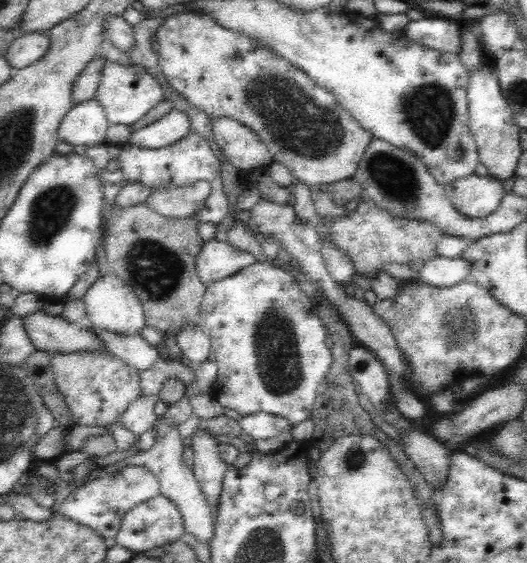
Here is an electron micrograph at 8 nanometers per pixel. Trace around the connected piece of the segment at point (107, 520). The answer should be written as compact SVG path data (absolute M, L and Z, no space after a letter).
M126 465L120 467L120 469L116 469L113 473L106 473L106 475L102 477L92 479L84 490L72 491L70 496L62 501L62 505L60 505L57 514L72 521L77 521L77 523L94 530L94 532L99 534L105 541L112 543L117 537L117 532L122 526L122 520L128 514L128 511L133 509L136 505L139 505L139 503L157 497L158 494L159 481L150 470L146 469L144 466Z

